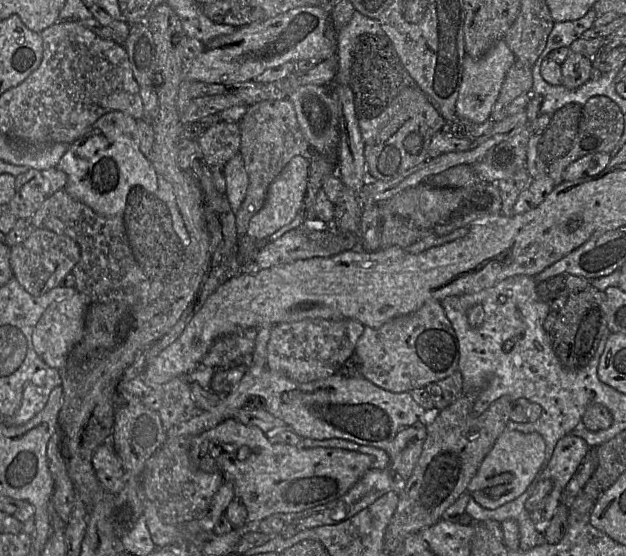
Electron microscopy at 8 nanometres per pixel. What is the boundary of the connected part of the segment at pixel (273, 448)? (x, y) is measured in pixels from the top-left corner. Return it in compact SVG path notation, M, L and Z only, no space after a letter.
M235 418L194 436L189 459L193 467L207 473L220 472L232 483L236 499L247 509L248 527L277 513L301 512L331 502L347 493L373 467L372 456L356 451L273 443L260 428L246 426Z

